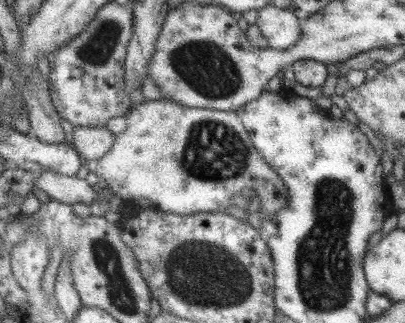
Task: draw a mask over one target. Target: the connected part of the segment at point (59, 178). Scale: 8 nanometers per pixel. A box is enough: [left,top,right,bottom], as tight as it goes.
[33,171,97,205]

